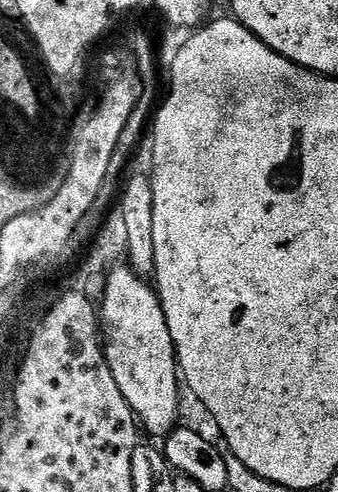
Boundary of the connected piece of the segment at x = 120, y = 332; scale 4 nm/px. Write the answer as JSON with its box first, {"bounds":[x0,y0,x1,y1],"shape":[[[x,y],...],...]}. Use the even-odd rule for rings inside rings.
{"bounds":[99,262,183,438],"shape":[[[122,262],[118,268],[108,269],[99,299],[99,327],[103,333],[105,357],[111,366],[111,374],[115,374],[115,382],[118,383],[119,390],[123,390],[123,398],[127,398],[127,406],[131,406],[140,427],[144,431],[146,428],[153,436],[164,438],[179,424],[178,408],[183,380],[179,375],[177,351],[171,330],[167,330],[167,318],[163,314],[161,298],[146,277],[137,275],[128,263]]]}

